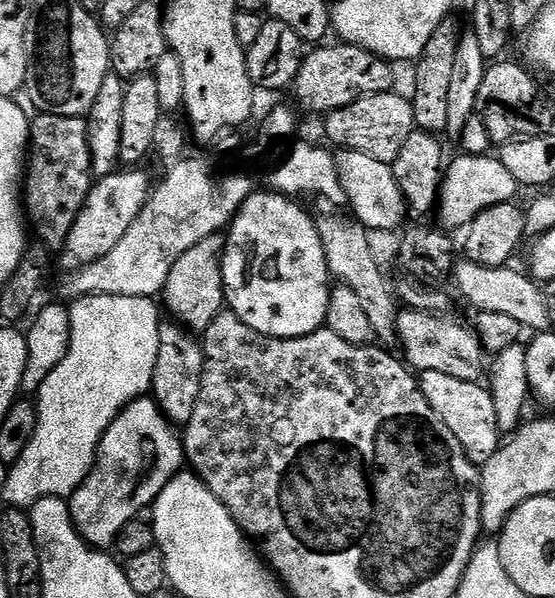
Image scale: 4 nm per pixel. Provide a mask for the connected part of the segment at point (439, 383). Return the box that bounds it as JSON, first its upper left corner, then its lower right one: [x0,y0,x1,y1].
[418,372,501,468]

